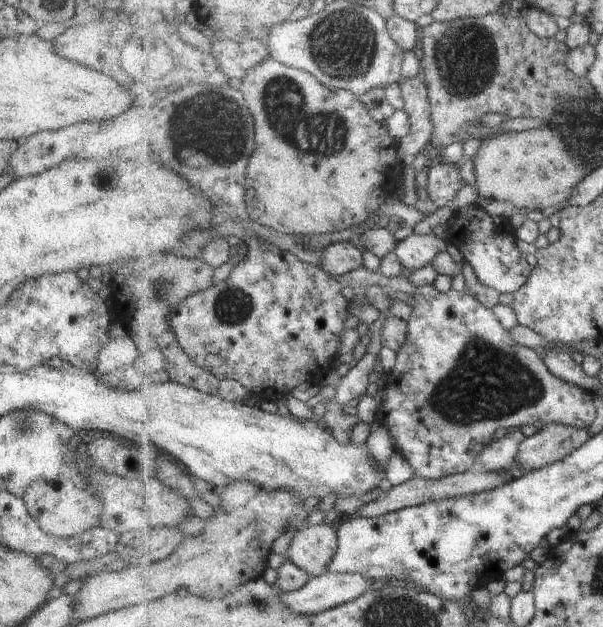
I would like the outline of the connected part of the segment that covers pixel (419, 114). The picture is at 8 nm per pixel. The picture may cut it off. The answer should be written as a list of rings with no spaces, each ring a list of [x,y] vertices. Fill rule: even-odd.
[[[422,75],[404,77],[399,80],[405,107],[409,116],[411,131],[398,142],[397,153],[402,166],[410,166],[416,160],[420,150],[429,149],[432,142],[434,123],[434,108],[429,99],[429,90]]]

